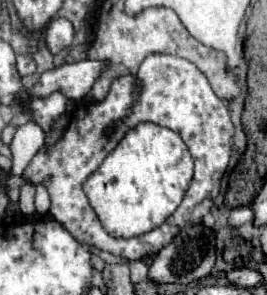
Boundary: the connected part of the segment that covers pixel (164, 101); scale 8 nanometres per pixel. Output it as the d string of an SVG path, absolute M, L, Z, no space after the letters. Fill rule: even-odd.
M150 54L140 64L136 76L122 76L112 82L106 100L90 102L88 106L78 108L74 112L74 122L70 122L62 140L52 148L42 150L36 158L32 158L24 176L32 184L40 184L40 182L46 184L52 198L50 214L78 242L112 252L126 260L142 260L142 258L156 256L160 248L170 244L170 240L178 236L182 228L186 228L186 224L200 224L202 218L210 212L212 202L218 196L220 180L226 172L232 146L234 146L234 124L228 106L222 98L214 94L206 76L202 76L202 72L184 58ZM134 86L140 86L138 98L134 98ZM119 120L122 122L108 132L108 128ZM140 122L154 122L182 136L184 144L188 146L194 158L194 178L180 208L166 220L166 224L154 228L152 232L140 234L132 240L118 240L102 228L96 212L88 204L82 184L102 164L102 160L112 152L112 148L122 140L122 136Z

